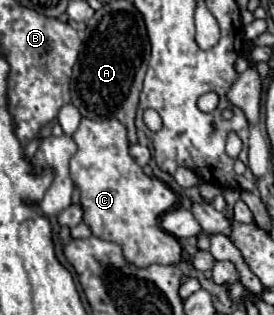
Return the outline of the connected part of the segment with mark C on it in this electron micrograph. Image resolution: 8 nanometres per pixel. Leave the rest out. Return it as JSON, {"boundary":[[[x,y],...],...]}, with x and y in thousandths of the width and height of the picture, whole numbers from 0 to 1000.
{"boundary":[[[303,375],[288,406],[266,425],[281,457],[281,489],[259,502],[259,571],[288,597],[296,616],[296,660],[303,660],[303,705],[332,724],[339,749],[369,762],[434,768],[449,781],[449,813],[500,851],[544,838],[646,838],[661,825],[661,781],[646,756],[617,737],[580,724],[580,692],[617,673],[646,641],[646,616],[573,565],[536,559],[493,508],[471,495],[471,451],[464,451],[464,406],[420,381],[325,381]]]}

